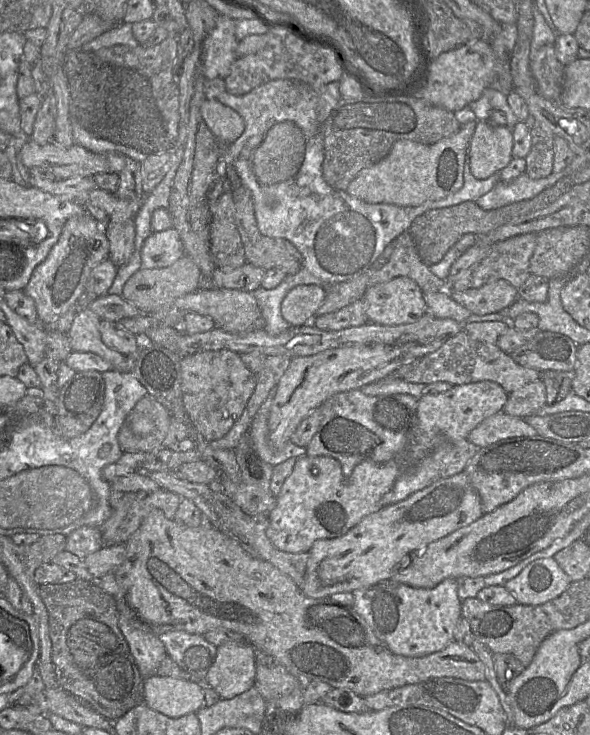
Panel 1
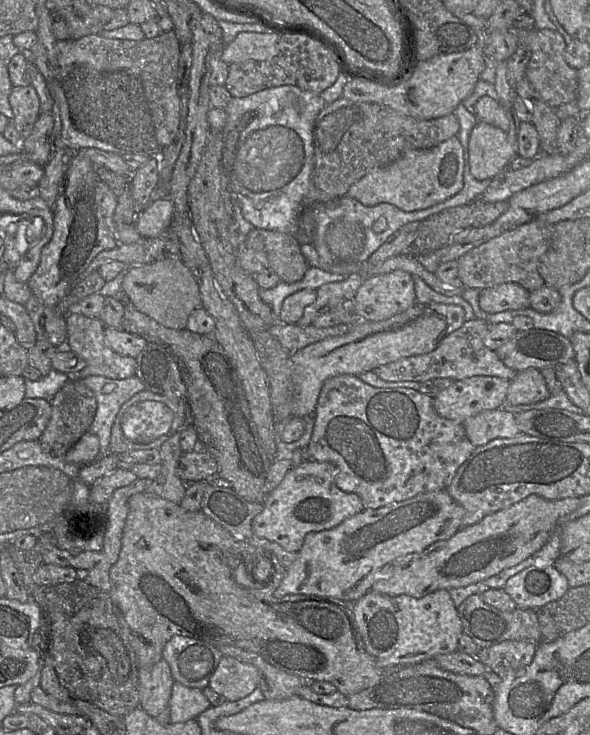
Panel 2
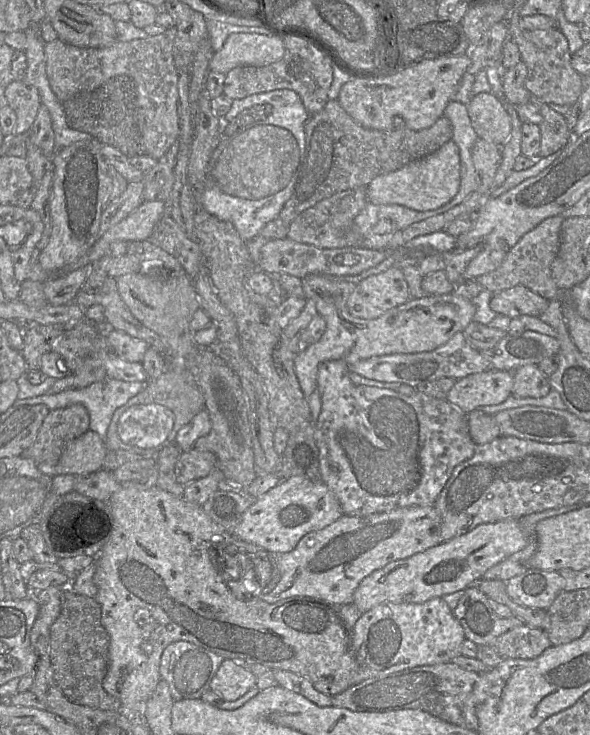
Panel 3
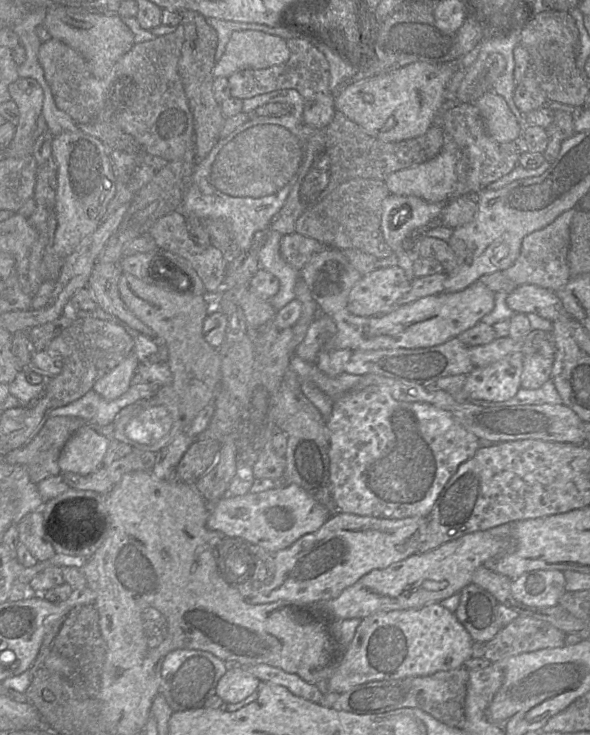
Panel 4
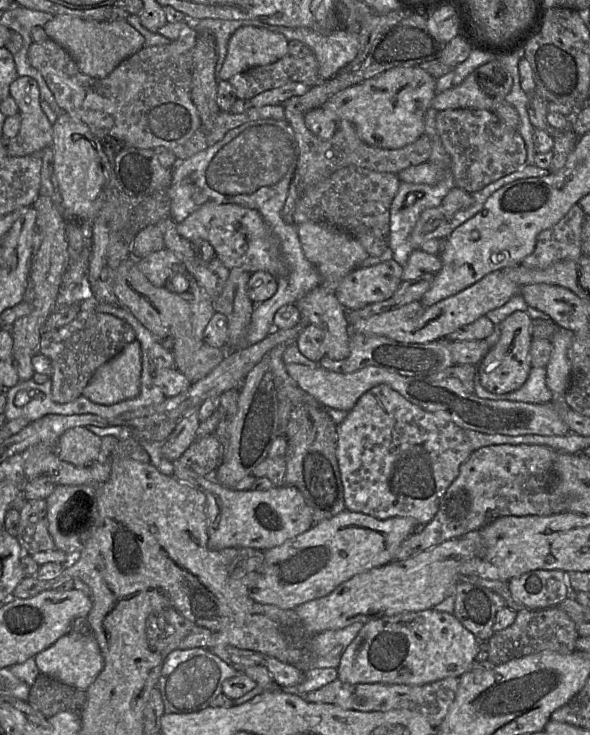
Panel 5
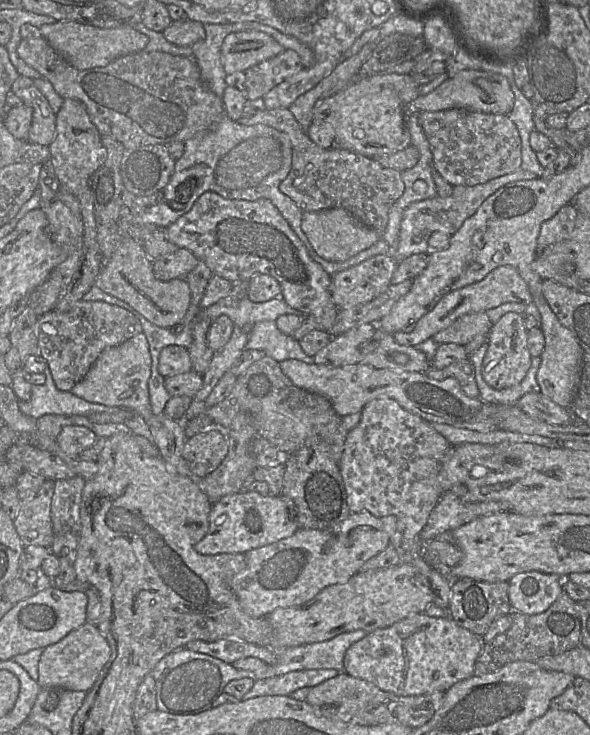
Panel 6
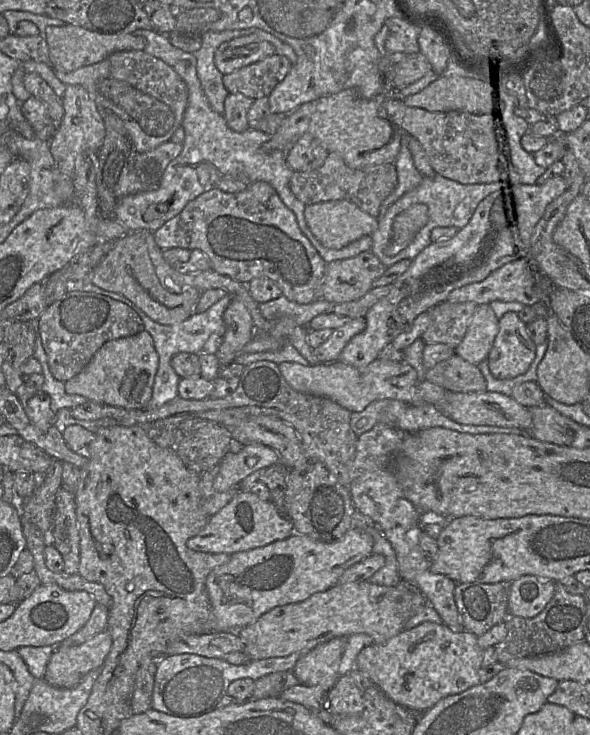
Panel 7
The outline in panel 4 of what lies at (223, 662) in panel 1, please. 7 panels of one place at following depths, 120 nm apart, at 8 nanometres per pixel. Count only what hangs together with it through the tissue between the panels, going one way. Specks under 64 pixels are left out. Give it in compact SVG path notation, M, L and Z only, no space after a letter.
M229 665L217 683L216 695L227 704L237 703L251 695L259 683L259 679L244 672L237 665Z

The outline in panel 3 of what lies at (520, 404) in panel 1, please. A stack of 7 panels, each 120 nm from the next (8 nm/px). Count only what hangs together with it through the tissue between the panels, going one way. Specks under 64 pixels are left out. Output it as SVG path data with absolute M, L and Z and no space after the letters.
M535 364L524 365L513 371L511 395L519 398L542 398L551 390L548 378Z

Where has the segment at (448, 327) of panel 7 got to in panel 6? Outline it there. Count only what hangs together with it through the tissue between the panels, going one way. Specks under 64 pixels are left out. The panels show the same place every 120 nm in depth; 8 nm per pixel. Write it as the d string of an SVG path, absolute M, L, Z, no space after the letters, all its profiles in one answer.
M485 312L469 313L460 316L432 339L438 344L455 343L464 346L476 335L488 335L492 325Z

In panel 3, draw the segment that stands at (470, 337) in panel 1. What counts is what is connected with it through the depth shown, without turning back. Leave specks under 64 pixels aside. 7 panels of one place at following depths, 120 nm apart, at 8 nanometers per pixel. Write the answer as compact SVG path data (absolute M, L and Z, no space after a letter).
M463 331L455 333L445 344L432 351L375 356L349 365L350 372L357 373L365 378L381 382L398 382L412 387L439 378L459 380L465 376L489 369L489 362L483 357L482 352L468 344Z

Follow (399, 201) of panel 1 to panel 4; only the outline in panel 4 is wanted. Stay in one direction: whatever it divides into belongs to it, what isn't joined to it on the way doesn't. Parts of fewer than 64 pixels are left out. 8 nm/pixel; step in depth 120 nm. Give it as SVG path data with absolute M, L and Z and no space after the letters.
M441 150L424 163L389 174L384 182L392 195L415 196L438 203L456 189L455 168L456 157Z

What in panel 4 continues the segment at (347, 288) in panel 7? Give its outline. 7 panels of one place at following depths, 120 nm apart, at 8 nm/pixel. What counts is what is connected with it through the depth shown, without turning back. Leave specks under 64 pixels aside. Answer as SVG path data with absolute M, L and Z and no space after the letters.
M398 265L378 268L362 276L352 287L347 310L362 317L378 315L402 298L410 283Z

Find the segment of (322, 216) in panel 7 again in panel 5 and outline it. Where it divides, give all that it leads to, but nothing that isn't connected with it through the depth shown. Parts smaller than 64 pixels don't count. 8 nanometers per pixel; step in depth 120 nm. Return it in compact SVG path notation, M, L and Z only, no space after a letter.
M305 222L298 225L303 252L318 270L321 285L335 291L340 281L369 257L361 243L347 232L324 222Z

